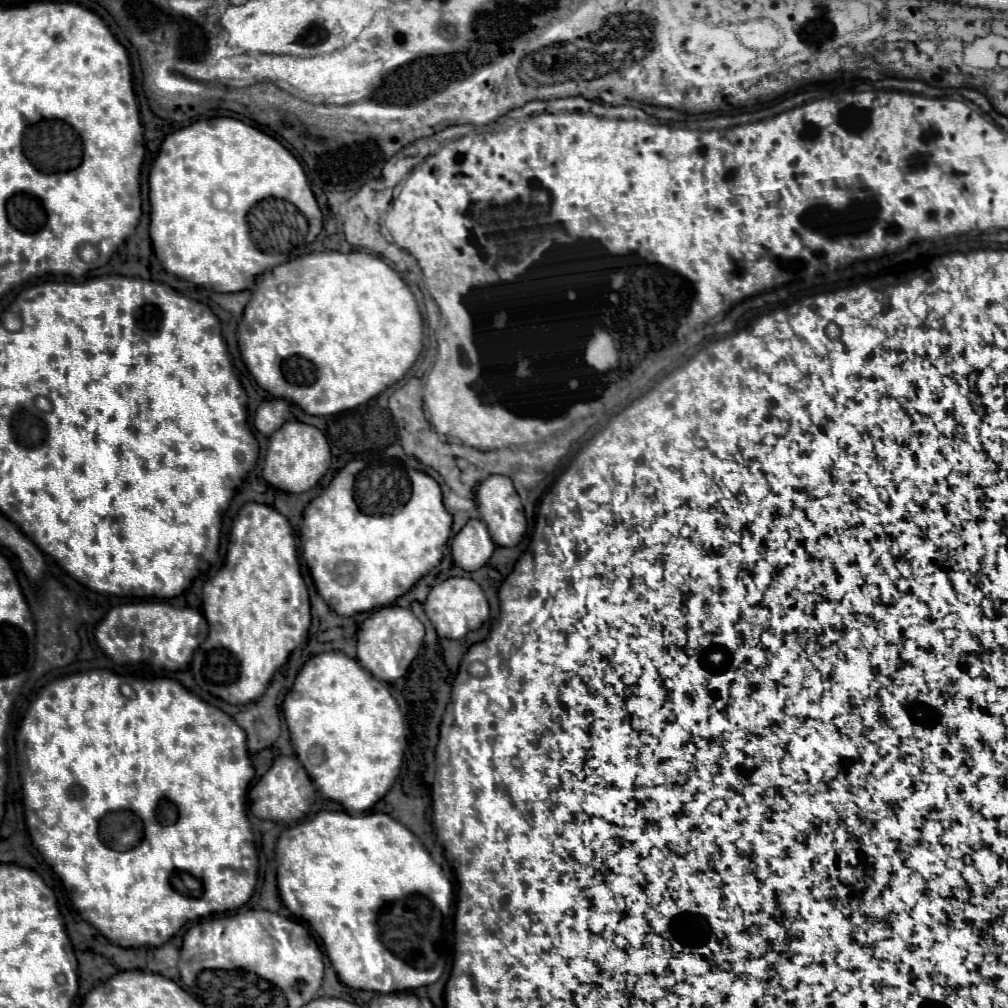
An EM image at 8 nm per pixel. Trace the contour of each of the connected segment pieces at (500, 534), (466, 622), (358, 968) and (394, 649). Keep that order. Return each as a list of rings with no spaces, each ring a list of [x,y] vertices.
[[[486,477],[476,491],[476,503],[496,545],[514,547],[520,543],[526,531],[526,517],[520,497],[508,477]]]
[[[450,577],[450,579],[438,583],[436,587],[432,587],[428,593],[428,599],[424,603],[424,611],[426,611],[428,619],[432,621],[436,633],[446,639],[464,637],[468,631],[478,629],[490,615],[484,591],[480,589],[478,583],[474,583],[468,577]]]
[[[320,811],[312,819],[300,821],[294,827],[282,831],[276,845],[276,859],[278,891],[284,905],[296,917],[308,921],[308,925],[320,935],[324,951],[338,979],[352,989],[376,993],[403,992],[396,989],[394,975],[386,961],[386,953],[394,954],[384,946],[376,928],[382,905],[398,901],[410,893],[428,897],[444,913],[452,903],[452,883],[444,875],[442,867],[424,849],[424,845],[414,837],[414,833],[386,813],[366,813],[352,817],[344,811]]]
[[[390,605],[372,613],[356,633],[356,653],[360,665],[380,681],[394,681],[406,673],[424,639],[424,625],[410,609]]]

